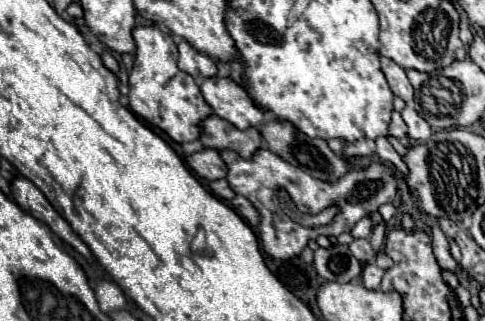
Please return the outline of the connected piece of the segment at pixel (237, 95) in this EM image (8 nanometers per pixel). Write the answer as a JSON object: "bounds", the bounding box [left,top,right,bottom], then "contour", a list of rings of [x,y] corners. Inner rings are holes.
{"bounds":[200,77,264,129],"contour":[[[210,77],[200,85],[200,91],[210,105],[212,113],[230,121],[238,129],[260,127],[264,121],[264,111],[250,99],[250,95],[226,77]]]}

